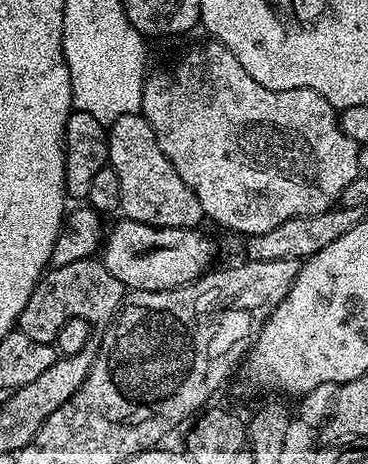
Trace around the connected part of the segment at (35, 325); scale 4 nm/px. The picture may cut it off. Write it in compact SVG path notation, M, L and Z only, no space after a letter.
M94 257L76 260L73 264L54 267L44 273L43 277L39 279L39 283L33 288L33 296L29 296L29 304L25 304L25 308L19 314L17 330L18 333L29 336L29 340L54 343L58 339L61 328L69 320L80 318L89 324L110 323L118 314L119 307L123 305L124 301L125 287L123 282L117 280L117 276L113 276L113 272L109 272L109 268L105 268L102 261L96 260Z

